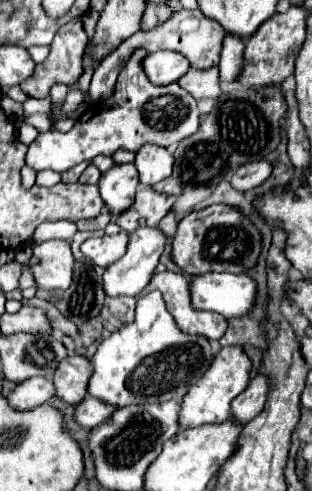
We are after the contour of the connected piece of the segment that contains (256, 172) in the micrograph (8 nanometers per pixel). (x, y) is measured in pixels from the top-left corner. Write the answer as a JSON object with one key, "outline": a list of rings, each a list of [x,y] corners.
{"outline":[[[256,161],[256,163],[246,163],[242,167],[238,167],[238,171],[232,177],[232,187],[238,191],[250,191],[260,187],[272,173],[272,163],[268,161]]]}

